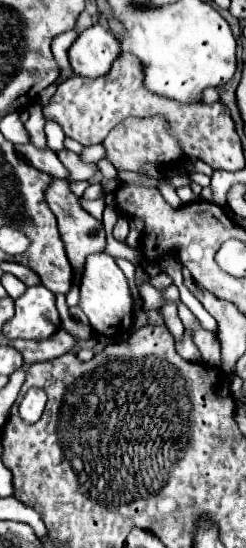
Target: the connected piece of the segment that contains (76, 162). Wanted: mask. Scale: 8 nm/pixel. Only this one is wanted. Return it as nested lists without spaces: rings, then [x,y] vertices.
[[[70,150],[58,152],[58,158],[60,158],[60,162],[66,166],[66,170],[68,170],[68,182],[90,180],[90,178],[98,172],[98,166],[96,166],[94,162],[92,162],[92,164],[86,164],[80,156],[76,156],[76,154],[70,152]]]

